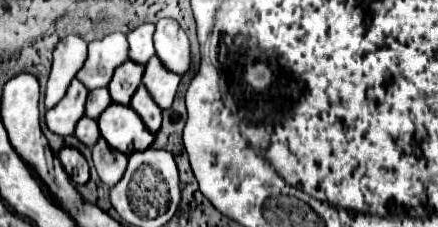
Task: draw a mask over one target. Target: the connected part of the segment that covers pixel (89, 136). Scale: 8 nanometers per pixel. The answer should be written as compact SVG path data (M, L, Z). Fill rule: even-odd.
M81 117L75 129L75 135L85 143L85 145L93 145L99 139L99 125L95 119L87 119Z

